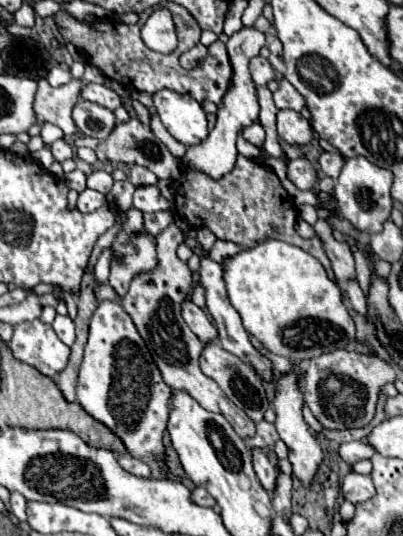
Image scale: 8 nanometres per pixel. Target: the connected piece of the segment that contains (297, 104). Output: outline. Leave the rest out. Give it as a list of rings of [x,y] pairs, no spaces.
[[[282,80],[280,88],[274,92],[274,104],[276,108],[290,108],[300,112],[306,106],[306,100],[288,80]]]

